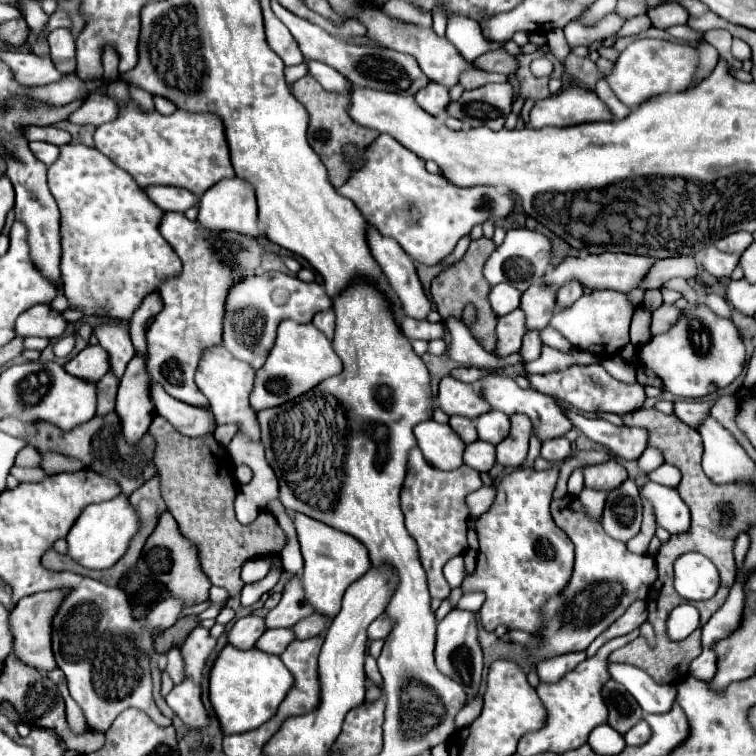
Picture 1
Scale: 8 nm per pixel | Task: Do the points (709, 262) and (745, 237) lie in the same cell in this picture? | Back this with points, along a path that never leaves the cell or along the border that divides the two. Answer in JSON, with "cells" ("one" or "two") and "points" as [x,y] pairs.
{"cells":"two","points":[[714,245],[719,250],[725,252],[742,254]]}

